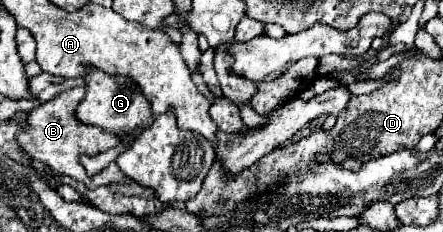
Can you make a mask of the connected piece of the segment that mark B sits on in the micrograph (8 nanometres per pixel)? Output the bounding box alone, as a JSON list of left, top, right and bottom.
[17,87,129,189]

